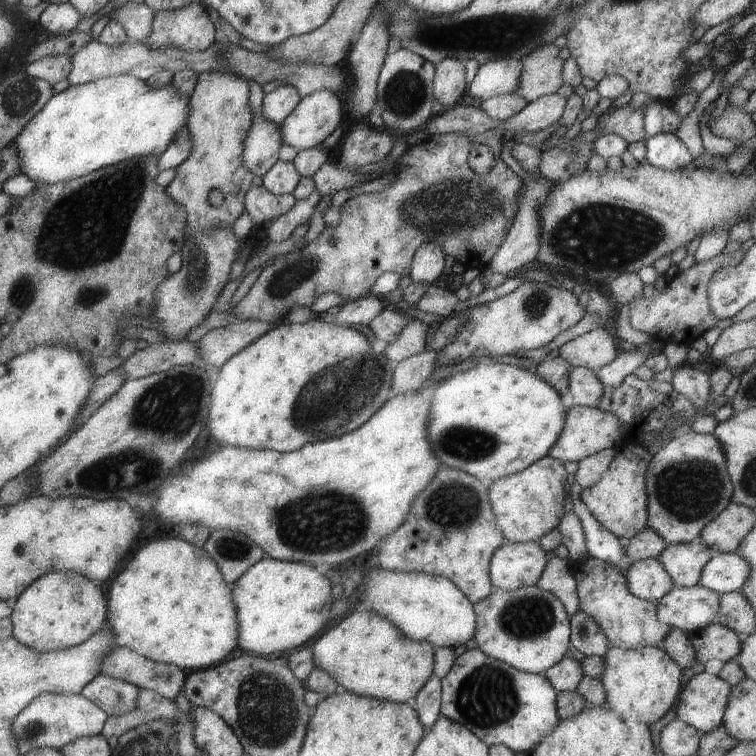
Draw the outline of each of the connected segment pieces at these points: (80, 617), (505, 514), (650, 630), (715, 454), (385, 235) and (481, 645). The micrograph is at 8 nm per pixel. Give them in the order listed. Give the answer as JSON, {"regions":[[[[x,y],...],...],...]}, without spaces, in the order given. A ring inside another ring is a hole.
{"regions":[[[[52,571],[37,578],[12,607],[13,636],[18,642],[43,653],[86,642],[107,622],[107,601],[99,584],[74,571]]],[[[548,454],[519,473],[491,481],[489,499],[498,530],[509,541],[523,543],[538,541],[547,532],[557,528],[566,513],[563,507],[568,496],[564,490],[566,478],[568,472],[564,467],[564,461]]],[[[590,556],[580,562],[570,559],[570,570],[577,582],[579,608],[598,623],[610,647],[636,650],[640,647],[659,646],[670,632],[671,626],[658,620],[656,604],[638,598],[628,590],[626,577],[620,569]]],[[[684,429],[652,455],[646,481],[648,527],[667,544],[695,540],[701,530],[731,502],[733,484],[723,446],[713,434]]],[[[492,129],[483,132],[479,135],[469,135],[466,133],[446,133],[439,135],[431,135],[416,148],[411,148],[408,145],[402,161],[397,163],[398,166],[398,178],[395,184],[391,187],[385,188],[383,191],[376,191],[374,193],[362,193],[361,195],[356,195],[351,199],[348,199],[344,205],[341,206],[341,222],[336,226],[327,226],[312,242],[309,242],[304,248],[296,249],[291,253],[280,255],[272,264],[266,265],[265,269],[260,273],[258,280],[252,285],[252,288],[248,291],[248,294],[237,305],[232,308],[231,313],[235,316],[235,321],[243,320],[259,320],[259,321],[270,321],[271,323],[279,324],[281,321],[285,320],[286,313],[294,307],[306,307],[310,308],[317,298],[320,298],[322,294],[327,292],[334,292],[343,298],[344,302],[353,301],[359,298],[364,298],[371,293],[371,290],[376,282],[376,279],[384,273],[396,273],[401,278],[408,276],[411,273],[410,262],[413,260],[416,250],[419,246],[426,241],[437,242],[440,248],[444,249],[445,254],[453,256],[456,262],[462,264],[466,269],[468,268],[478,268],[480,271],[484,271],[489,265],[491,258],[495,255],[500,244],[502,244],[503,238],[508,234],[509,228],[512,222],[515,220],[515,216],[519,210],[517,202],[517,194],[523,186],[523,180],[521,176],[518,176],[510,167],[506,166],[501,153],[501,143],[505,138],[505,134],[502,129]],[[475,144],[487,144],[489,147],[493,145],[492,150],[496,155],[496,166],[486,174],[479,175],[475,173],[467,163],[467,156],[469,155],[469,149],[471,149]]],[[[539,585],[519,589],[495,588],[492,594],[473,603],[477,632],[473,636],[478,649],[527,673],[543,673],[560,662],[572,647],[571,618],[565,604]]]]}

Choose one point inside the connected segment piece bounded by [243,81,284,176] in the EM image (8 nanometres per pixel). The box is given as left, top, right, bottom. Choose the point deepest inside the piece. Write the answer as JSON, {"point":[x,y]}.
{"point":[262,145]}

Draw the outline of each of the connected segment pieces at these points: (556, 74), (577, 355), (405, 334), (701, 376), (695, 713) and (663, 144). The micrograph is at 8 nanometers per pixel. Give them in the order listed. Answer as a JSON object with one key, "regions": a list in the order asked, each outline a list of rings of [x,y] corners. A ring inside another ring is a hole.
{"regions":[[[[555,43],[544,45],[521,60],[523,69],[516,94],[523,96],[529,103],[541,96],[558,92],[564,84],[559,50]]],[[[596,327],[563,344],[559,348],[559,356],[574,367],[586,367],[596,372],[618,356],[617,339],[612,330]]],[[[411,318],[406,328],[400,333],[398,340],[389,344],[383,353],[395,365],[410,355],[417,355],[426,351],[427,330],[428,328],[425,324]]],[[[688,363],[673,368],[673,381],[671,385],[676,392],[683,394],[689,401],[696,405],[699,414],[714,416],[714,412],[730,401],[726,396],[711,398],[710,377],[706,372],[689,366]]],[[[703,671],[693,675],[678,695],[677,717],[701,733],[723,724],[731,687],[718,675]]],[[[660,133],[645,140],[646,162],[664,170],[683,169],[693,162],[686,144],[674,133]]]]}

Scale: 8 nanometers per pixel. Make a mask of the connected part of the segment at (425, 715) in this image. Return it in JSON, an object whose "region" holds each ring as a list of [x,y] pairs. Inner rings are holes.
{"region":[[[433,674],[410,701],[411,707],[416,711],[425,734],[430,732],[430,728],[434,726],[434,722],[441,715],[441,696],[441,679]]]}

